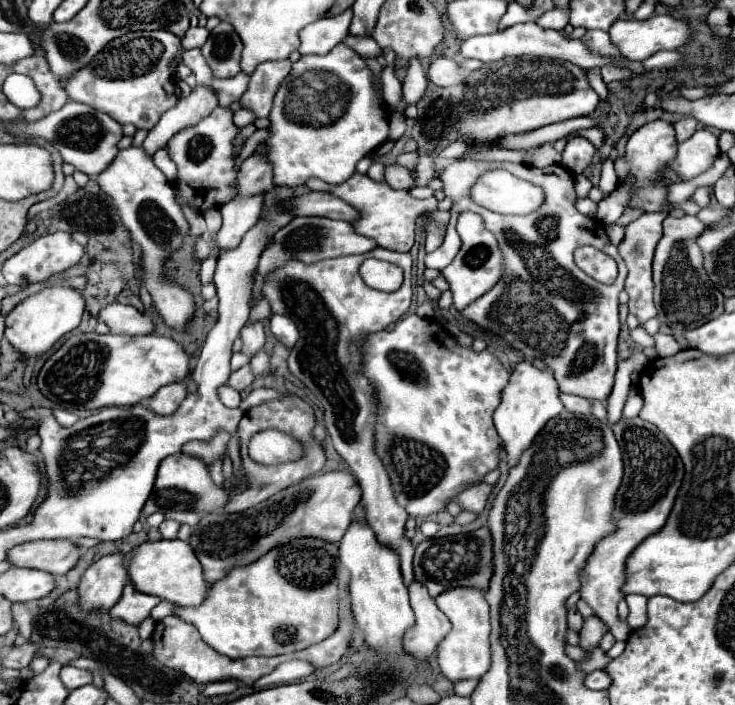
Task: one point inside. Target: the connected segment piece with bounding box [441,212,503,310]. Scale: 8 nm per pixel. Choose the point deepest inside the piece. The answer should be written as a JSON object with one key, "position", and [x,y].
{"position":[476,268]}

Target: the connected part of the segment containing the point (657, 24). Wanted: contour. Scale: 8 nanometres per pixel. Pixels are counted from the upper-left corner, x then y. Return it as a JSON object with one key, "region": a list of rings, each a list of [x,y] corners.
{"region":[[[669,14],[651,16],[647,20],[619,20],[609,28],[609,36],[611,36],[611,42],[619,48],[619,52],[627,60],[643,62],[659,50],[677,50],[683,44],[687,44],[689,42],[689,24],[685,20],[673,18]]]}

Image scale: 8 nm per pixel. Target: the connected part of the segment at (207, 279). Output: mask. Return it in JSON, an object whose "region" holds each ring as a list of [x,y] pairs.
{"region":[[[215,256],[207,258],[202,263],[201,270],[199,272],[199,279],[202,285],[206,285],[212,281],[213,275],[216,270],[217,259]]]}

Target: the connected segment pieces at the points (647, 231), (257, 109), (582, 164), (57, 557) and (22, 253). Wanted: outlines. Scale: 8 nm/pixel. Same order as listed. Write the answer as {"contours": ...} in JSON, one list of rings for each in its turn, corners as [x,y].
{"contours":[[[[655,212],[655,214],[641,214],[641,218],[633,220],[631,224],[625,226],[625,236],[621,240],[621,244],[617,246],[621,258],[625,260],[627,268],[629,268],[629,276],[625,280],[625,292],[629,294],[629,312],[635,314],[639,318],[639,322],[647,322],[649,318],[657,316],[657,308],[653,304],[653,270],[651,270],[651,262],[653,262],[653,254],[655,254],[655,246],[661,238],[661,222],[665,220],[665,212]]],[[[271,60],[259,64],[251,74],[249,88],[239,100],[241,108],[251,110],[255,118],[267,118],[271,112],[275,90],[279,88],[279,82],[287,78],[289,70],[291,70],[289,60]]],[[[573,136],[567,140],[567,146],[563,150],[561,166],[567,168],[571,174],[581,174],[593,160],[597,148],[583,136]]],[[[33,540],[9,550],[13,566],[39,568],[51,574],[67,574],[81,558],[83,550],[71,540]]],[[[55,232],[55,234],[47,234],[37,238],[33,244],[25,246],[23,250],[19,250],[15,256],[11,256],[5,264],[3,264],[3,276],[7,280],[7,284],[35,284],[35,282],[43,282],[45,278],[59,274],[71,266],[75,266],[85,254],[85,248],[81,244],[77,244],[71,234],[67,232]]]]}

